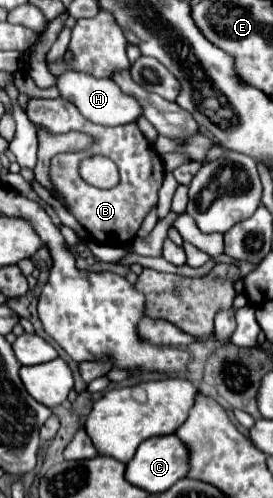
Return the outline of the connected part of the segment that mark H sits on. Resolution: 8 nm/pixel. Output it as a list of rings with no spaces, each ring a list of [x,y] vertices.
[[[64,71],[62,75],[56,77],[56,87],[60,91],[60,95],[64,99],[68,99],[70,103],[74,103],[78,107],[78,111],[92,123],[98,125],[122,125],[122,123],[130,123],[136,121],[142,115],[142,109],[138,105],[138,101],[126,93],[122,93],[122,89],[110,81],[110,79],[98,79],[94,75],[88,75],[84,71]]]

